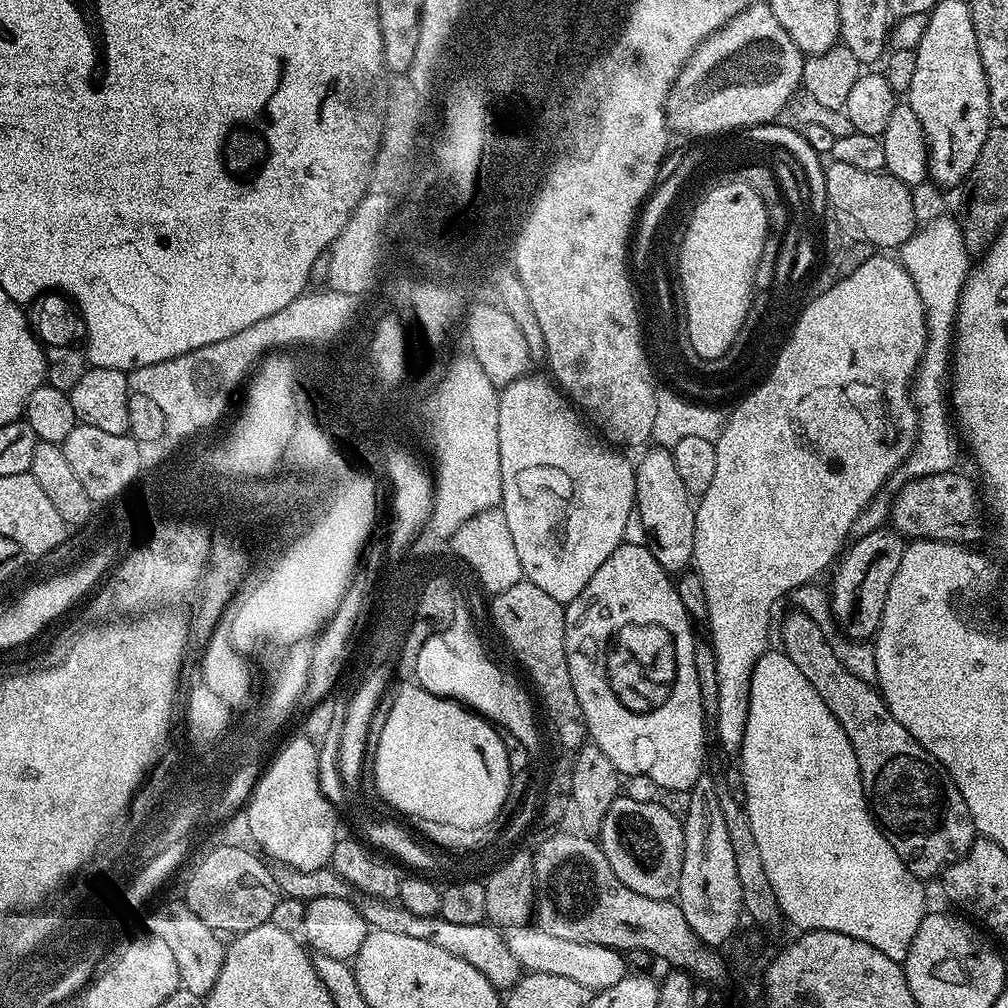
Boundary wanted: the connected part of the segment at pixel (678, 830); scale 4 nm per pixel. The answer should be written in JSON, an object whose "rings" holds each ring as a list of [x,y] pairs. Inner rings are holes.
{"rings":[[[627,794],[617,796],[606,810],[606,818],[598,833],[600,849],[610,862],[610,870],[634,894],[646,894],[646,898],[671,900],[679,890],[682,878],[684,854],[684,825],[660,802],[634,802]]]}

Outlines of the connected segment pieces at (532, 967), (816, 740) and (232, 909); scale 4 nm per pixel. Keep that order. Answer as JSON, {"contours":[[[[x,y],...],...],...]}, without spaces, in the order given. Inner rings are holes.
{"contours":[[[[535,926],[509,928],[503,933],[510,954],[518,958],[524,972],[538,974],[558,974],[562,978],[570,978],[582,986],[592,989],[593,993],[606,990],[617,984],[626,974],[626,960],[615,948],[570,942],[566,938],[554,938],[554,934],[546,934],[546,930]]],[[[769,650],[758,658],[758,666],[754,666],[754,674],[750,684],[750,710],[746,722],[746,734],[738,753],[738,765],[745,778],[746,800],[743,804],[748,812],[750,828],[754,832],[755,841],[758,842],[759,853],[762,854],[763,865],[767,877],[777,895],[780,915],[785,921],[796,927],[800,932],[837,932],[846,934],[850,938],[858,938],[858,942],[866,942],[874,946],[874,950],[882,950],[886,958],[903,962],[910,950],[910,942],[914,942],[914,934],[918,934],[918,926],[922,926],[922,918],[929,911],[928,896],[924,893],[925,885],[909,868],[902,858],[890,846],[886,834],[880,829],[872,810],[868,806],[868,798],[864,795],[862,778],[858,770],[858,758],[854,758],[854,746],[850,746],[850,738],[846,738],[846,730],[830,714],[830,706],[822,702],[818,690],[810,686],[810,681],[802,675],[802,670],[790,662],[790,658],[782,650]]],[[[224,844],[206,853],[184,888],[183,903],[218,934],[239,934],[269,923],[282,901],[272,868],[255,851],[252,852],[236,844]]]]}

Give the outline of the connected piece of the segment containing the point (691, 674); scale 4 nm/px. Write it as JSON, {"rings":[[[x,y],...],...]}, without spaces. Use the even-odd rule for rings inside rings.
{"rings":[[[619,544],[598,566],[598,571],[594,573],[594,578],[586,582],[586,590],[578,598],[574,598],[564,610],[564,649],[566,650],[566,662],[570,666],[570,682],[574,686],[574,694],[582,706],[584,724],[588,727],[588,736],[591,743],[598,745],[602,754],[614,762],[617,772],[625,777],[645,776],[653,780],[662,790],[686,791],[691,790],[701,773],[705,771],[704,766],[704,724],[706,717],[702,708],[702,692],[699,689],[698,670],[696,661],[698,649],[696,650],[696,640],[692,637],[693,621],[690,619],[685,606],[682,606],[682,598],[678,598],[673,577],[662,566],[658,566],[658,558],[650,554],[648,545],[628,545]]]}

